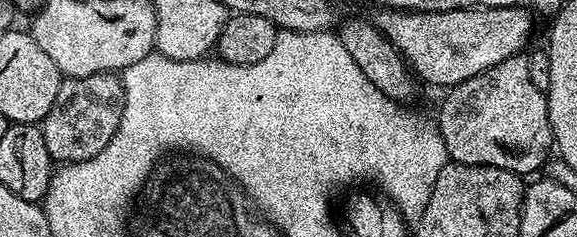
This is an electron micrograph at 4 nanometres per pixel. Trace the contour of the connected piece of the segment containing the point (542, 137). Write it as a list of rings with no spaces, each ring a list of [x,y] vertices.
[[[524,53],[487,68],[487,72],[479,72],[479,76],[471,76],[471,80],[463,80],[446,94],[449,95],[441,102],[441,115],[435,118],[435,126],[443,136],[443,144],[452,161],[472,166],[494,166],[522,176],[528,176],[532,170],[546,165],[549,150],[551,154],[555,146],[549,100],[546,91],[531,84],[531,68]]]

